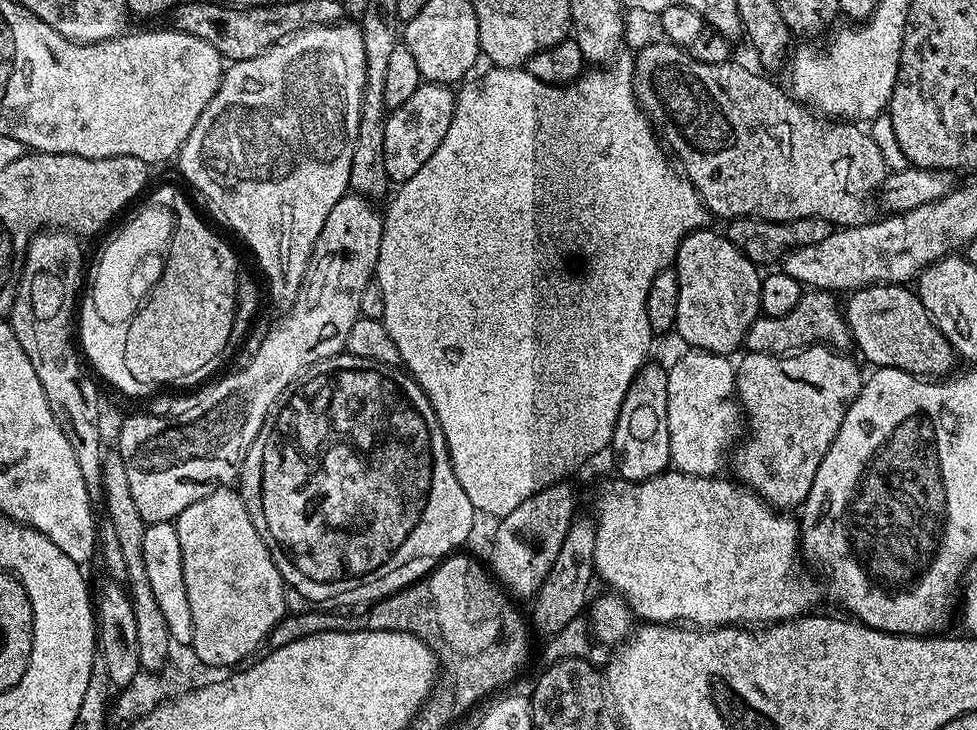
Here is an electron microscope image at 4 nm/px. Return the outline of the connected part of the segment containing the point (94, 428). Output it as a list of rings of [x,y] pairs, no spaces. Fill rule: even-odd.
[[[41,230],[32,237],[10,313],[10,323],[14,338],[18,338],[18,346],[26,350],[26,358],[30,358],[34,374],[38,374],[38,382],[42,382],[42,390],[46,390],[46,402],[50,402],[55,421],[73,447],[87,497],[93,506],[98,506],[104,500],[100,392],[88,377],[84,369],[85,361],[74,343],[74,317],[81,295],[80,275],[84,272],[84,252],[80,244],[81,237],[63,230]]]

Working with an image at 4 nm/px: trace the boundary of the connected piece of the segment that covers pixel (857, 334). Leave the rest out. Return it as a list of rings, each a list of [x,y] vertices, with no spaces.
[[[871,284],[868,288],[857,288],[847,297],[846,303],[843,305],[844,316],[848,319],[848,329],[852,332],[852,343],[858,349],[860,347],[860,352],[865,356],[866,359],[872,363],[872,366],[876,368],[897,368],[898,370],[906,370],[910,374],[915,376],[922,376],[925,378],[942,378],[945,377],[952,369],[952,363],[958,360],[955,352],[953,352],[950,342],[945,336],[940,333],[935,326],[932,325],[932,319],[930,314],[922,306],[920,297],[916,295],[915,291],[911,287],[902,284]]]

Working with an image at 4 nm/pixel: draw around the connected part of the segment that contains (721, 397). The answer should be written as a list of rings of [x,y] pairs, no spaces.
[[[695,350],[685,353],[670,364],[666,382],[671,467],[687,476],[716,476],[723,464],[725,467],[726,453],[737,439],[736,427],[742,424],[742,409],[736,398],[736,370],[727,356]]]

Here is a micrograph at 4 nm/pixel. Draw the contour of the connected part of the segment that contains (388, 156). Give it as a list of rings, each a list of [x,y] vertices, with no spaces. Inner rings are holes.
[[[421,82],[410,99],[387,113],[383,153],[386,174],[393,185],[399,186],[414,178],[414,174],[422,170],[426,158],[438,150],[442,138],[446,138],[446,130],[450,130],[455,105],[456,92],[449,85]]]

